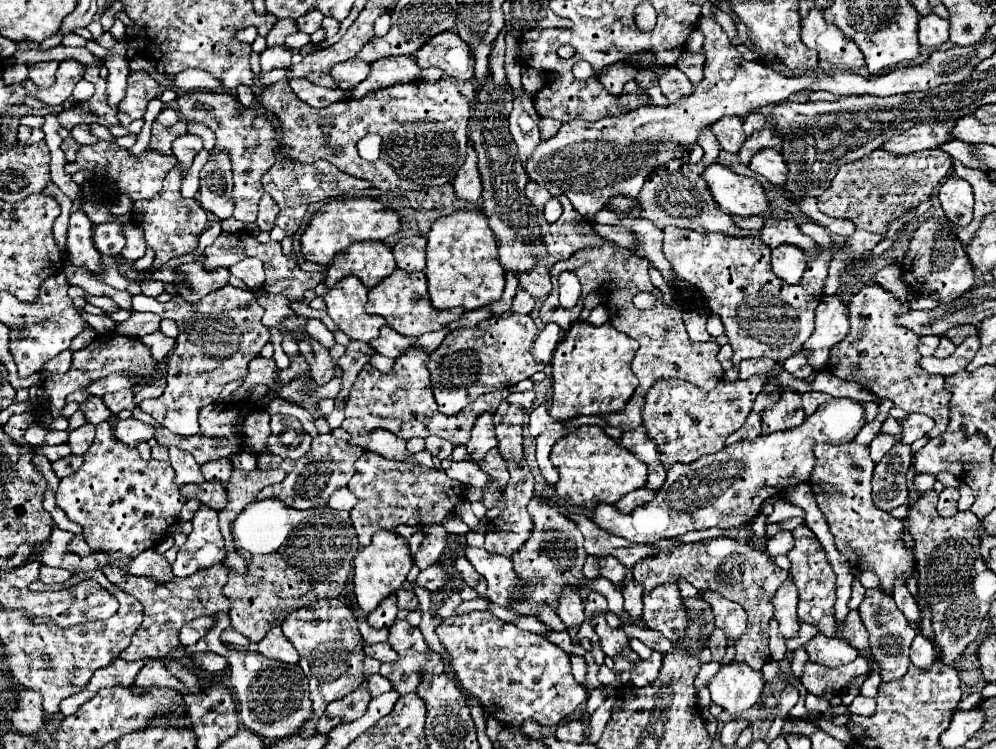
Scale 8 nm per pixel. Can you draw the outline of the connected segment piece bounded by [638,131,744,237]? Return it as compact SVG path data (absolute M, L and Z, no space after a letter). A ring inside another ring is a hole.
M702 131L702 139L698 143L704 149L704 157L700 163L692 165L692 163L682 163L680 159L674 159L666 165L658 167L658 171L654 171L654 175L650 175L650 179L646 179L646 183L638 195L638 203L642 203L642 211L646 211L644 217L650 219L658 229L674 225L674 227L692 229L698 233L722 233L728 237L744 237L742 235L744 231L732 221L732 217L720 211L720 207L714 201L714 197L706 185L706 179L704 179L706 167L716 163L716 157L720 153L718 141L714 139L712 131Z

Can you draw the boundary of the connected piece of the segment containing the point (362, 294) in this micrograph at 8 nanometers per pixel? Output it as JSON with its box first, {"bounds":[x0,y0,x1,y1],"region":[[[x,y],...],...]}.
{"bounds":[324,275,386,343],"region":[[[350,275],[328,289],[324,301],[328,305],[328,315],[340,331],[344,331],[350,339],[370,343],[374,337],[378,337],[380,327],[386,325],[386,319],[366,313],[366,293],[368,289],[362,285],[362,281]]]}

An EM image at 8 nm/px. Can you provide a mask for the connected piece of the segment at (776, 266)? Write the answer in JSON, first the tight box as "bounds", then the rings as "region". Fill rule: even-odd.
{"bounds":[770,245,808,285],"region":[[[780,245],[780,247],[772,249],[770,267],[776,277],[780,277],[786,283],[796,285],[802,279],[802,273],[806,269],[806,261],[808,261],[808,257],[802,251],[798,251],[796,247]]]}

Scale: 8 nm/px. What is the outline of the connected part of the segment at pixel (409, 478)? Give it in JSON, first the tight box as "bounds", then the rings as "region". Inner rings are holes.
{"bounds":[348,451,458,547],"region":[[[364,451],[356,461],[356,475],[350,479],[348,489],[356,495],[358,503],[350,511],[356,537],[366,547],[378,529],[394,531],[398,525],[424,529],[426,525],[442,525],[446,517],[454,515],[458,503],[458,481],[448,479],[444,471],[412,465],[410,461],[384,459],[382,455]]]}

